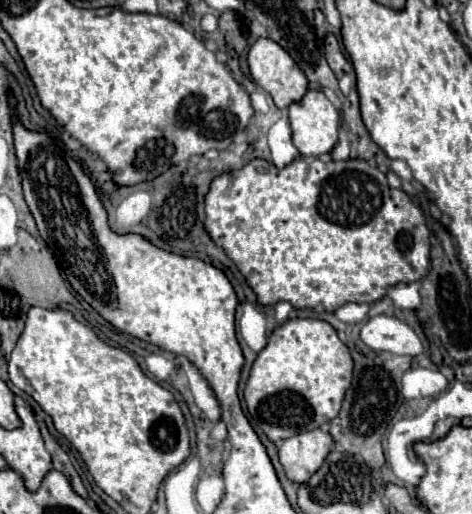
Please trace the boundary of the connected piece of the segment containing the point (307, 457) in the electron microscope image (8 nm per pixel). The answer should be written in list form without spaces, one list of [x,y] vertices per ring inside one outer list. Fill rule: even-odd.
[[[316,428],[316,430],[300,432],[300,434],[288,438],[280,446],[278,456],[284,466],[286,476],[292,482],[304,484],[306,480],[310,480],[310,476],[314,472],[318,472],[318,468],[322,466],[322,460],[326,460],[332,446],[334,446],[332,436],[328,432]]]

